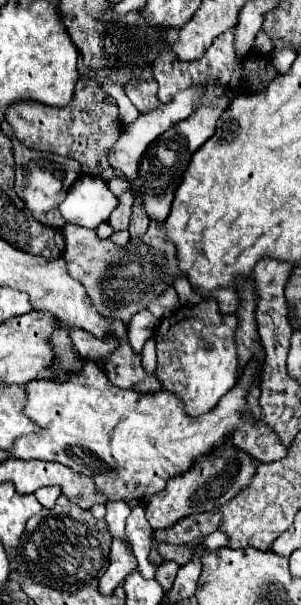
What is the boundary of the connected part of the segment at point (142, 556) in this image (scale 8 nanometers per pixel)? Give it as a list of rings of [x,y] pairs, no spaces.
[[[134,507],[126,519],[126,539],[134,551],[138,561],[138,571],[144,579],[154,579],[156,567],[148,561],[148,553],[152,547],[152,527],[144,517],[144,507]]]

